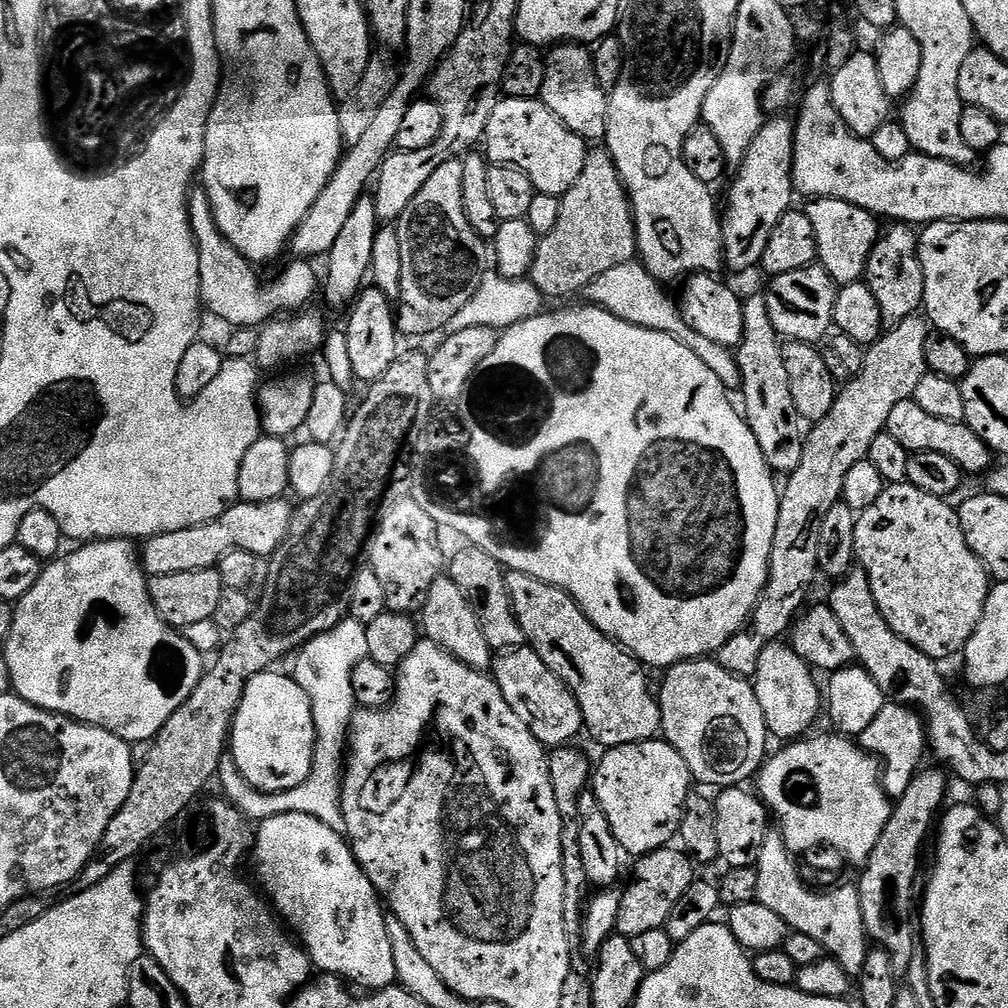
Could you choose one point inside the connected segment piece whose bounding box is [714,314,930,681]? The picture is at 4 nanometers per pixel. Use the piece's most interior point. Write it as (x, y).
(893, 366)

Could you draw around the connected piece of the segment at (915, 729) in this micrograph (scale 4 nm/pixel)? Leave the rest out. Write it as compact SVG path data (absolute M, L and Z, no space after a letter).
M885 702L882 711L874 717L874 722L870 722L867 730L862 730L858 743L882 765L884 791L889 797L898 798L906 794L906 786L910 786L912 777L921 767L920 759L924 752L926 756L926 724L920 713L907 704Z

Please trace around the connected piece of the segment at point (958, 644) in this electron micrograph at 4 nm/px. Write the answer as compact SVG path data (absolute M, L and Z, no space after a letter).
M889 484L878 494L874 506L857 515L854 530L855 563L864 569L882 618L886 618L894 634L937 662L963 653L970 634L974 634L974 626L982 618L990 587L987 568L970 550L962 534L959 511L948 504L951 503L945 497L926 494L926 490L918 490L913 484Z

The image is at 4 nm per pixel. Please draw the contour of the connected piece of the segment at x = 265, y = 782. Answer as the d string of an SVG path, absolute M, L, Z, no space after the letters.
M269 670L250 678L246 690L240 699L236 715L232 717L230 733L230 755L236 769L250 782L252 788L259 792L285 792L294 790L294 786L302 786L306 778L310 778L312 755L316 749L316 731L310 698L302 686L291 675Z

